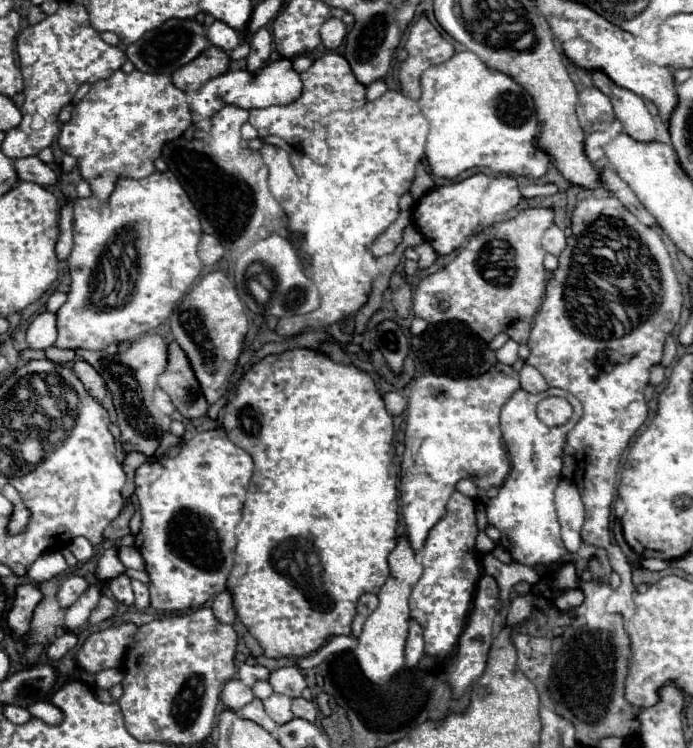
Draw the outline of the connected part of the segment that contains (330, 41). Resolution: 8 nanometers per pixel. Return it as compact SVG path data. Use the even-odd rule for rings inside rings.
M330 18L328 22L322 24L320 28L320 38L322 38L322 44L328 48L328 50L336 50L342 40L346 36L346 26L340 18Z

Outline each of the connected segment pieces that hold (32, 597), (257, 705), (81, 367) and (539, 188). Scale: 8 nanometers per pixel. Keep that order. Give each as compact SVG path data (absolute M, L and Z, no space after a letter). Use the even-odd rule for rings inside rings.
M26 582L16 586L12 608L6 612L6 624L16 636L24 636L30 630L30 620L34 616L36 606L42 602L42 592L36 584Z
M254 698L250 704L246 704L240 712L238 712L242 718L246 718L246 720L252 720L252 722L256 722L256 724L260 724L264 730L268 730L268 732L272 732L278 724L264 712L264 706L262 706L262 700L258 700L258 698Z
M76 360L74 372L76 372L76 376L82 380L84 388L92 394L92 398L98 400L98 402L102 402L104 396L106 396L106 386L104 386L100 374L98 374L88 362L84 362L84 360Z
M530 184L530 186L522 186L520 188L524 198L532 198L532 196L552 196L558 192L556 184Z

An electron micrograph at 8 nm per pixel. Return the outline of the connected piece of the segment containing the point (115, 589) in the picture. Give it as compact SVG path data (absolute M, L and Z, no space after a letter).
M120 574L118 578L110 578L110 582L106 582L106 588L110 590L110 594L122 602L122 604L134 604L134 594L130 588L130 578L126 574Z

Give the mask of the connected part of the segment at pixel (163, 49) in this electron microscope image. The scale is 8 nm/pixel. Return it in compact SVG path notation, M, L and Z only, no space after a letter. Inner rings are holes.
M172 18L172 20L164 22L158 30L144 34L138 42L130 44L126 48L126 56L142 72L172 76L174 70L182 68L184 64L188 64L196 56L200 56L204 48L206 48L206 36L204 36L202 24L198 24L196 20L176 20L176 18Z

